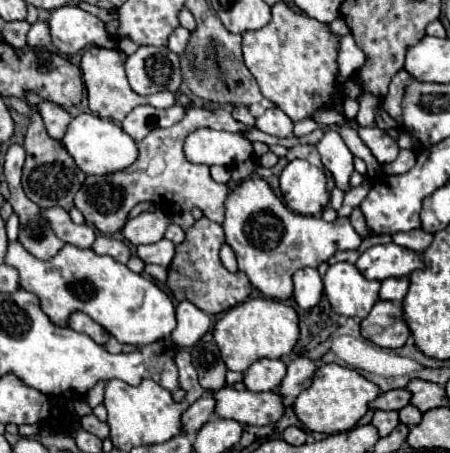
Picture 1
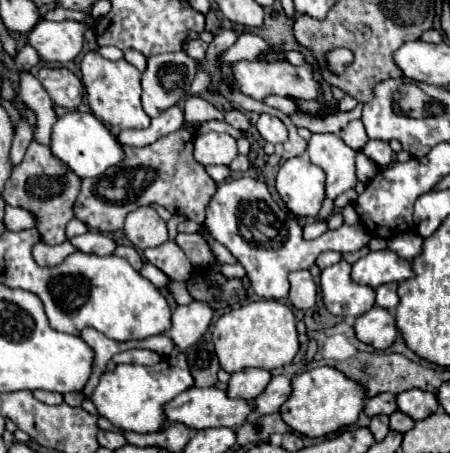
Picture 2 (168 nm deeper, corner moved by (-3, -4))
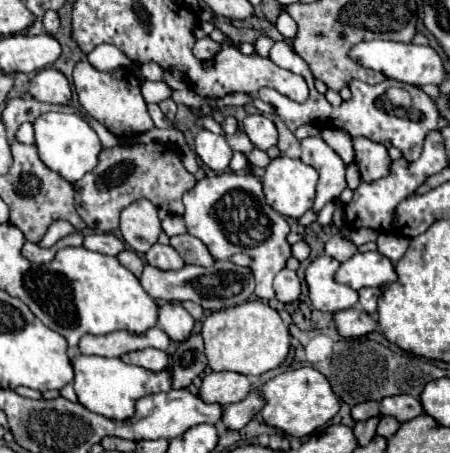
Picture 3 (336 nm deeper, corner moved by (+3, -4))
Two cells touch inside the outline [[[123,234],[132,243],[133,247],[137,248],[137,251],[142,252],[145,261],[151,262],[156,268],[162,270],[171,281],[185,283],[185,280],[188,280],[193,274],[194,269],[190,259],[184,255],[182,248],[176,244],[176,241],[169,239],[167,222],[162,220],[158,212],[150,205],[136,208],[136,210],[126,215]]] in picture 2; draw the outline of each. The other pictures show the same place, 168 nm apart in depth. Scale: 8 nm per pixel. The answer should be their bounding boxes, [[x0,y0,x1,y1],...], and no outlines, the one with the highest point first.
[[123,205,169,252],[142,239,193,281]]

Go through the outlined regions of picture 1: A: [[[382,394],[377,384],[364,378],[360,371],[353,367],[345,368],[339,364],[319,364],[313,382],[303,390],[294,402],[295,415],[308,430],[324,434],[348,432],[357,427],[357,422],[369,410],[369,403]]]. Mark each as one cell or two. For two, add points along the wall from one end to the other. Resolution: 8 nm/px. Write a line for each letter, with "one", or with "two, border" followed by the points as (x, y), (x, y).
A: one

